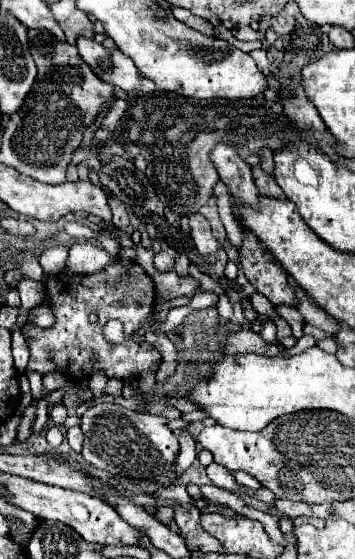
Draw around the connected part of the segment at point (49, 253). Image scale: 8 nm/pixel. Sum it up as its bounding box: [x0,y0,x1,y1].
[40,246,68,274]

